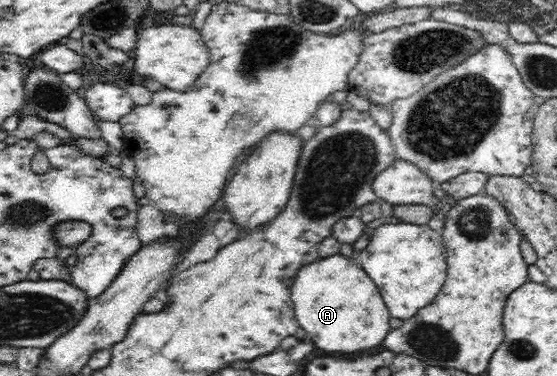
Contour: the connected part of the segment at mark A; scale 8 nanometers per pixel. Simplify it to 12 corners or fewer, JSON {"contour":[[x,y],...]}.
{"contour":[[344,255],[291,286],[295,317],[326,354],[382,344],[390,316]]}

